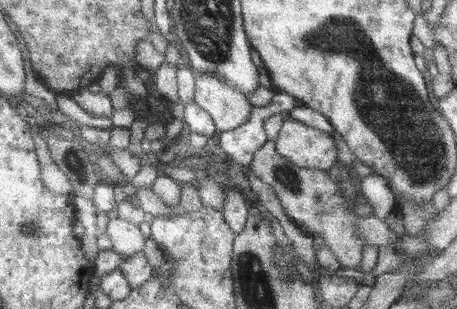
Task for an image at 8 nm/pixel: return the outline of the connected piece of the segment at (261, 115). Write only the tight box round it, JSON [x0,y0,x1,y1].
[215,101,276,166]

